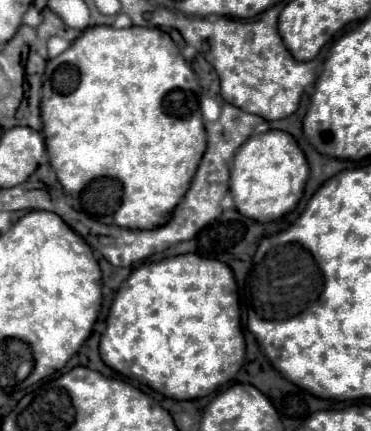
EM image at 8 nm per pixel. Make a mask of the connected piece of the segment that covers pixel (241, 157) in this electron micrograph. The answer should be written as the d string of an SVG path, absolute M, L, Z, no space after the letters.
M281 130L251 136L235 154L231 168L231 194L237 210L257 222L273 222L291 212L303 196L309 166L295 138Z

